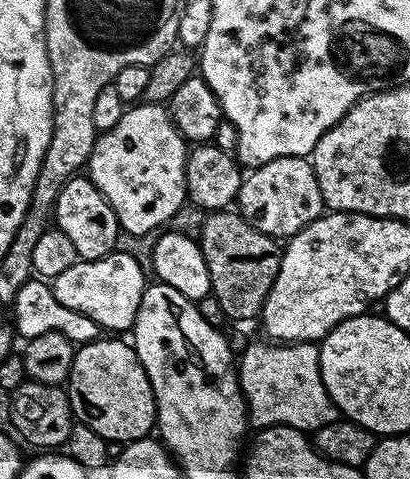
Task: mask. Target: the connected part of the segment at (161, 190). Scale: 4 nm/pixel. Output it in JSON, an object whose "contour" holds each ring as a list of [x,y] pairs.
{"contour":[[[142,101],[126,109],[115,128],[98,133],[87,163],[87,177],[111,204],[118,227],[133,234],[160,231],[187,202],[187,143],[164,105]]]}

